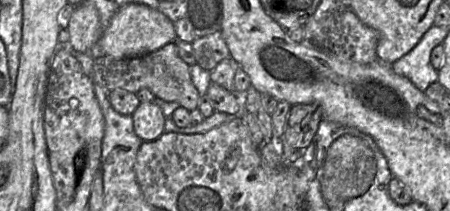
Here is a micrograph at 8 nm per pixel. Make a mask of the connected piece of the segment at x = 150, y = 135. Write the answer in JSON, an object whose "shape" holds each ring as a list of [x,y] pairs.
{"shape":[[[154,102],[140,103],[131,115],[135,134],[143,141],[154,141],[165,131],[162,109]]]}

